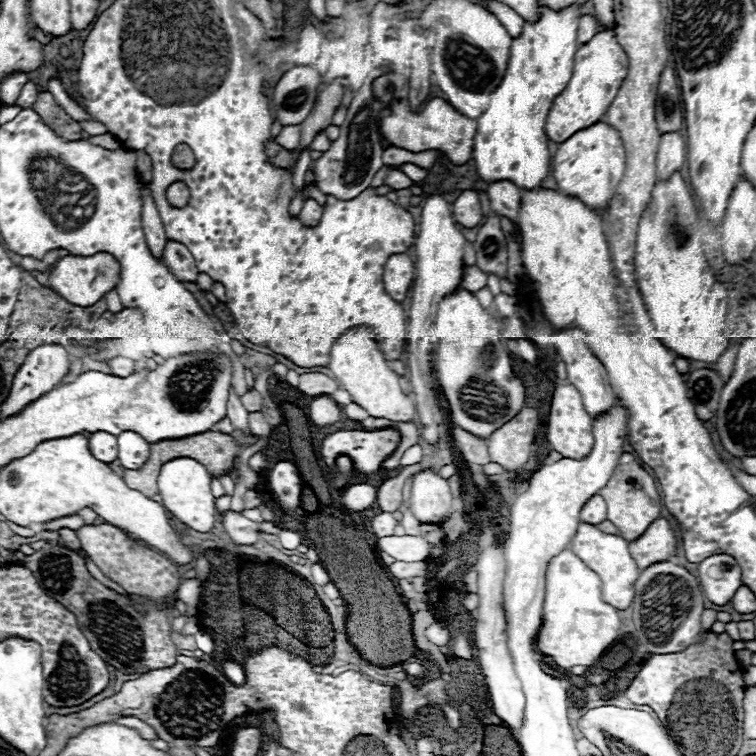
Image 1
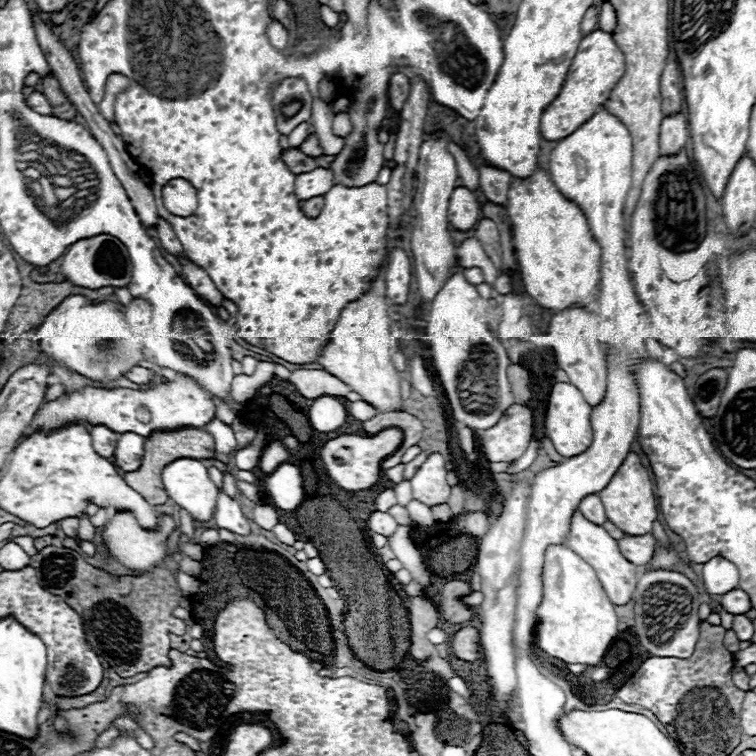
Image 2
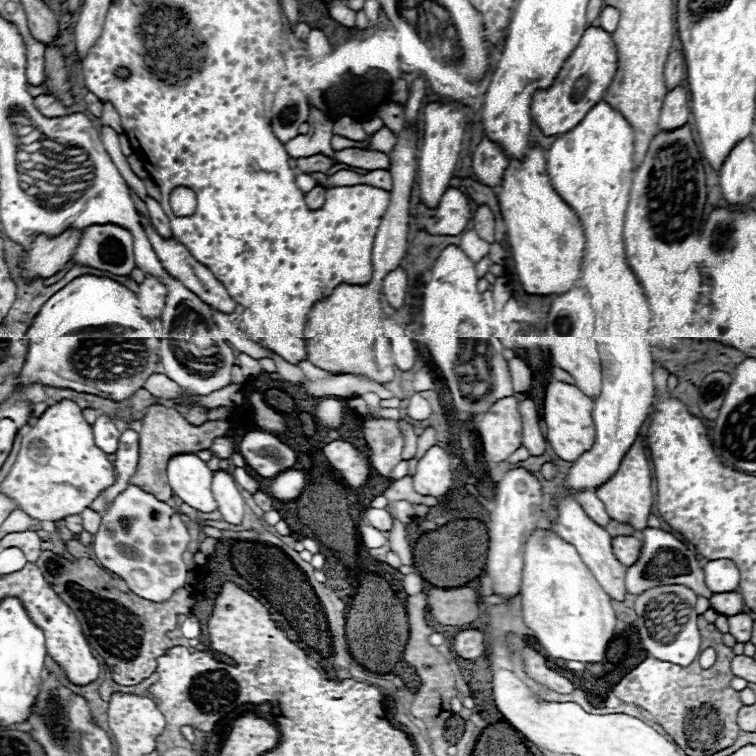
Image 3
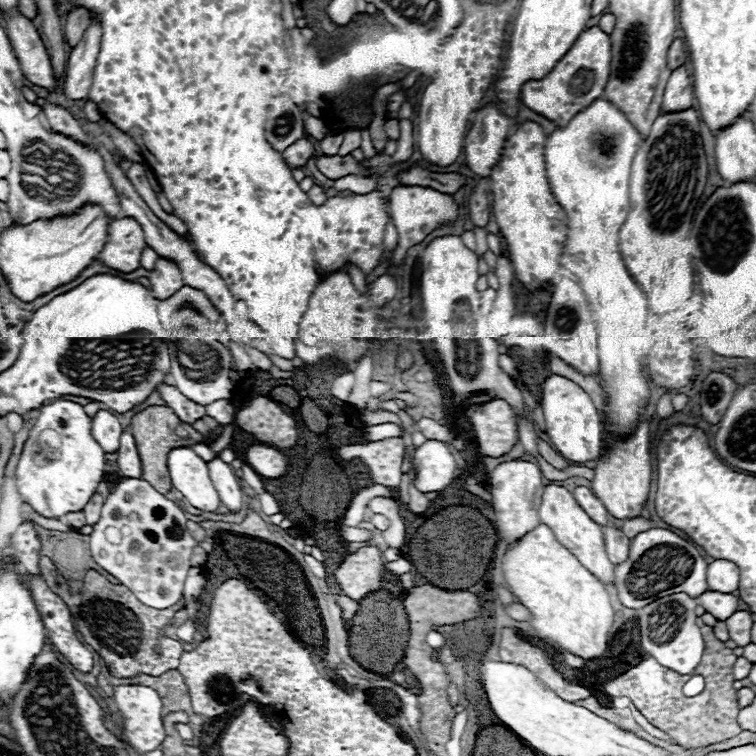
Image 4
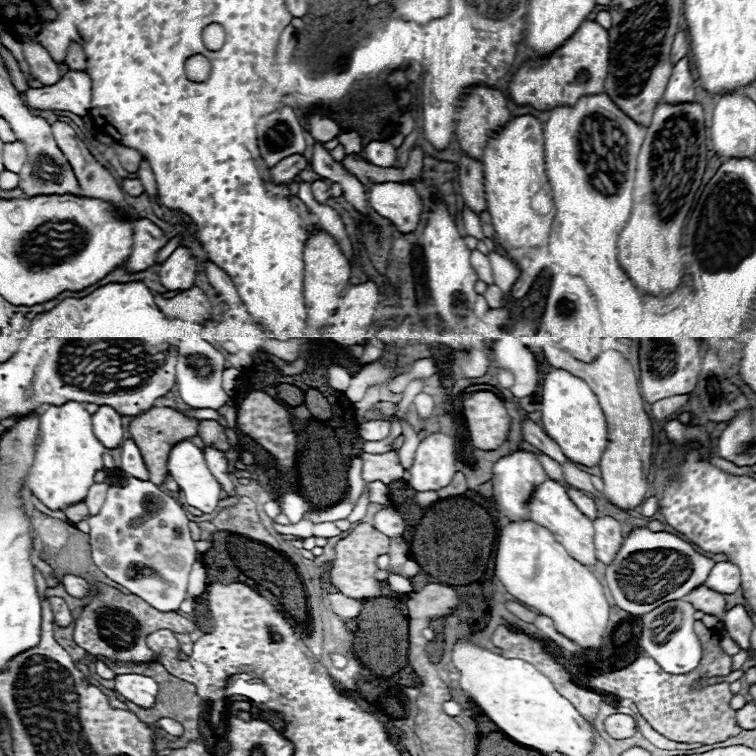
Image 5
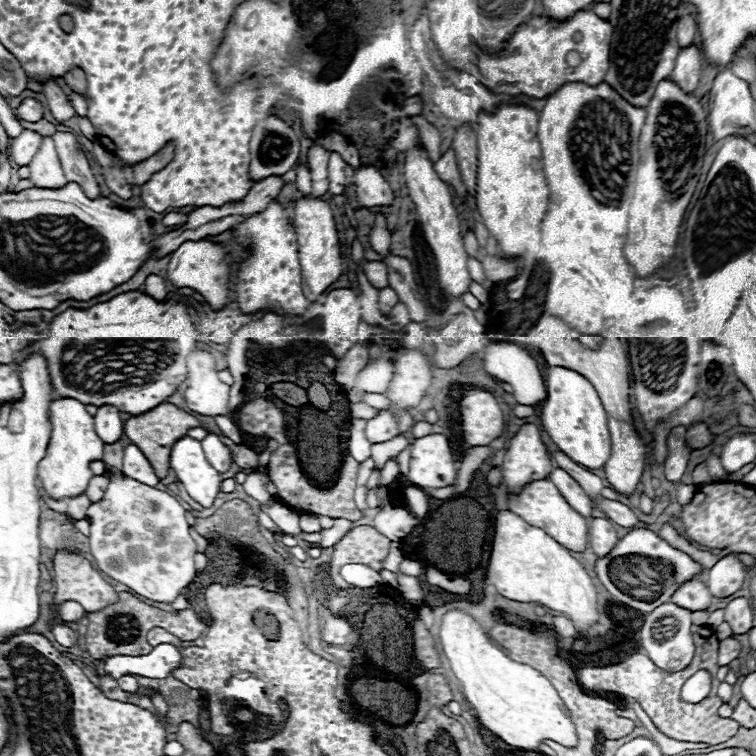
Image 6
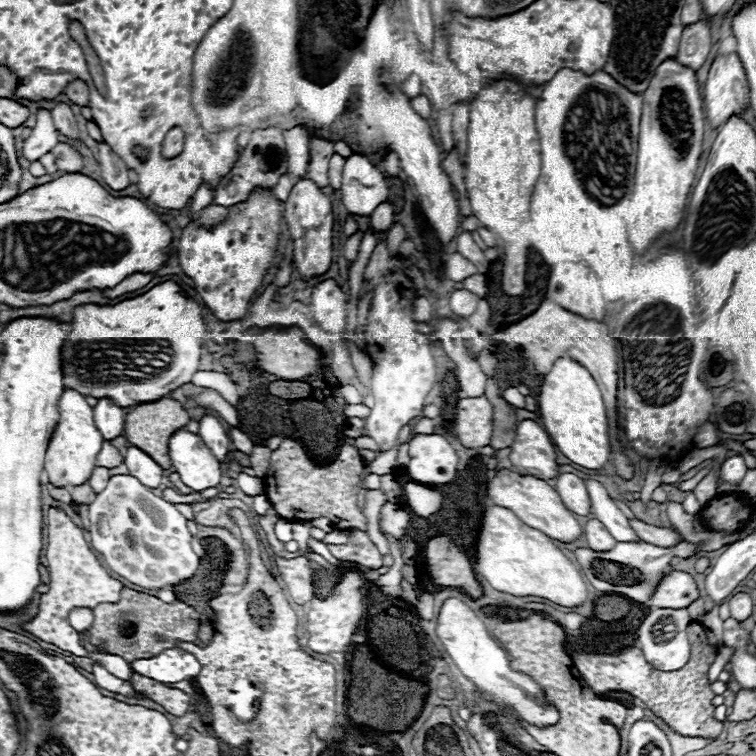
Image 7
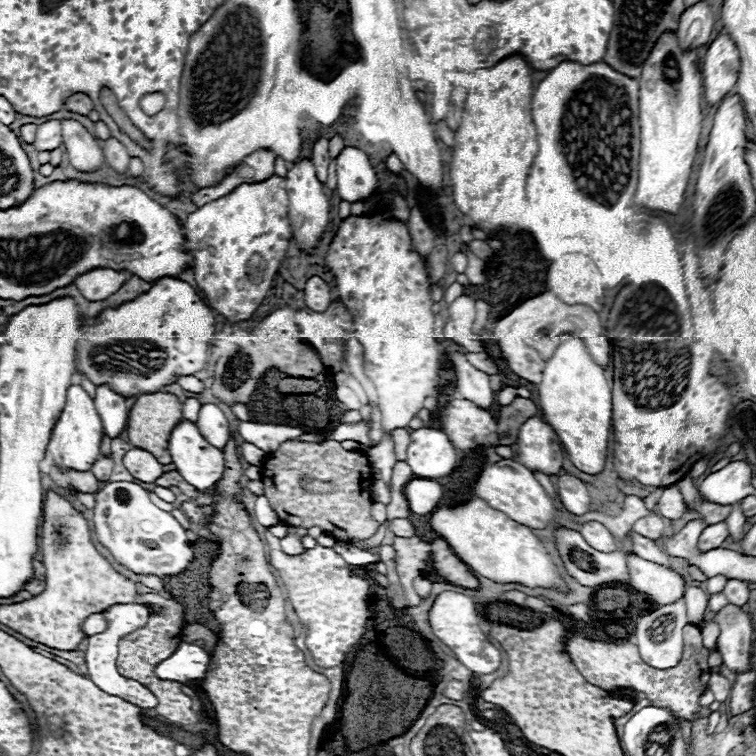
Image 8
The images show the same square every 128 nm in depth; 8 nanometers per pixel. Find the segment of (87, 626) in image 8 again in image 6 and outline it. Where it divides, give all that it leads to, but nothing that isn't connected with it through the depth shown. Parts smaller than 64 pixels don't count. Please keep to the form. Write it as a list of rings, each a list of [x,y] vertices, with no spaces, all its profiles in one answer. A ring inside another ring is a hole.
[[[64,602],[60,604],[58,612],[64,622],[78,622],[84,616],[84,608],[78,602]]]

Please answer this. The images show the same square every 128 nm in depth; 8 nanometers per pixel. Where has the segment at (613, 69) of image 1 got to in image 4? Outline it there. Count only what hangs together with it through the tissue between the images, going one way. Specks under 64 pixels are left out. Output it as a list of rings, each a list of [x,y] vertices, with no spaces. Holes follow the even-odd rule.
[[[598,26],[584,30],[566,56],[554,66],[554,70],[542,80],[530,80],[522,86],[522,102],[526,108],[544,114],[556,126],[566,126],[578,112],[588,108],[596,98],[602,96],[610,76],[612,44],[610,36]]]

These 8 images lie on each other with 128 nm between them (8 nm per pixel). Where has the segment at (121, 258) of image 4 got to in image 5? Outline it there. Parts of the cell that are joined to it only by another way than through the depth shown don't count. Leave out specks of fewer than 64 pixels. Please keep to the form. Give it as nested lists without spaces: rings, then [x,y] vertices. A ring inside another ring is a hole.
[[[140,218],[134,220],[134,230],[132,230],[132,252],[128,260],[122,264],[122,270],[126,272],[138,272],[146,270],[156,264],[156,252],[166,244],[168,240],[164,238],[162,230],[154,226],[150,220]]]

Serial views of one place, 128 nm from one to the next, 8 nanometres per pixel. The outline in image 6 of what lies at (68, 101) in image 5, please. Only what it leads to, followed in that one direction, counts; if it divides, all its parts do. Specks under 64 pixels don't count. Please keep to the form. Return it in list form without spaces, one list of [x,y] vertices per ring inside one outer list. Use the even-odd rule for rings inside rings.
[[[72,92],[72,96],[70,96],[70,104],[72,104],[72,108],[76,110],[76,114],[78,114],[78,116],[86,116],[88,104],[86,104],[86,98],[84,98],[82,94]],[[24,98],[22,104],[20,104],[18,110],[16,110],[18,118],[28,120],[28,122],[38,122],[38,120],[42,118],[42,112],[44,112],[44,106],[42,106],[42,102],[36,100],[36,98]]]

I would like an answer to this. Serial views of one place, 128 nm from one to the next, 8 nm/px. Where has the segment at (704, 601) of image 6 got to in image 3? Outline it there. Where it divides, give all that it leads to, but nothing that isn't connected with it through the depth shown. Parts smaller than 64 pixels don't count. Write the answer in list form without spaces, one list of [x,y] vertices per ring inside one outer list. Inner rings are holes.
[[[726,592],[726,594],[714,594],[710,598],[710,604],[716,612],[724,614],[724,616],[734,616],[740,614],[744,608],[744,598],[738,592]]]

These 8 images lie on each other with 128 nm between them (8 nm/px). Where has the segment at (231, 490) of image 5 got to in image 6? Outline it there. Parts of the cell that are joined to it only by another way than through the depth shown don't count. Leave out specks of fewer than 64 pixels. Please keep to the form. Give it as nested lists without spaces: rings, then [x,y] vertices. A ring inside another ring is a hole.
[[[208,434],[204,440],[202,440],[202,448],[204,448],[204,454],[206,454],[206,460],[210,462],[210,466],[214,466],[218,472],[226,472],[232,464],[232,458],[230,458],[230,450],[228,446],[224,446],[220,442],[220,438],[216,434]]]

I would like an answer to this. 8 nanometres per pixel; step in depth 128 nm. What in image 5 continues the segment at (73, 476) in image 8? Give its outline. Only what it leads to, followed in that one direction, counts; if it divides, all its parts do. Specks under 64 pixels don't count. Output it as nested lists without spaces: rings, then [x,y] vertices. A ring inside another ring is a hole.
[[[80,502],[80,504],[76,504],[76,506],[68,506],[68,508],[64,510],[64,514],[66,514],[66,518],[68,518],[70,522],[82,522],[82,520],[88,518],[88,508],[86,508],[84,502]]]

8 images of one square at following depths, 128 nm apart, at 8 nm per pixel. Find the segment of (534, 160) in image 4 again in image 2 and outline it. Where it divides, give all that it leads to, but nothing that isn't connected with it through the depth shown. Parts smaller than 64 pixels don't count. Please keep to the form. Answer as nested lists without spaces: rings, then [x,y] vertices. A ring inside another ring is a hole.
[[[536,170],[526,180],[512,180],[506,210],[512,222],[514,252],[526,292],[552,312],[594,302],[600,286],[602,248],[594,240],[584,212],[562,196],[542,170]]]

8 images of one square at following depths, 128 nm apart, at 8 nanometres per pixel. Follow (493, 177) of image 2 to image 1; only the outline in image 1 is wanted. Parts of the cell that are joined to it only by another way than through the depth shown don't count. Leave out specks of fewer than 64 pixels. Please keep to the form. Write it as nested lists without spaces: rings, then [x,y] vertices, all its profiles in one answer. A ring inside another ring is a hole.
[[[492,182],[488,184],[488,198],[492,212],[498,216],[506,216],[508,220],[516,222],[520,214],[520,190],[512,182]]]

